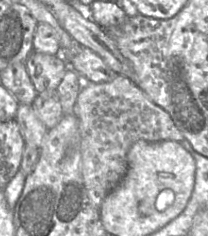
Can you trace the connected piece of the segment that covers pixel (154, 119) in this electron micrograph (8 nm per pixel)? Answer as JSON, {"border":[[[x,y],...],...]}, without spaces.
{"border":[[[121,75],[110,82],[84,82],[74,114],[78,118],[81,136],[82,177],[89,199],[97,209],[125,177],[127,154],[135,142],[185,140],[171,116],[153,103],[138,85]]]}

